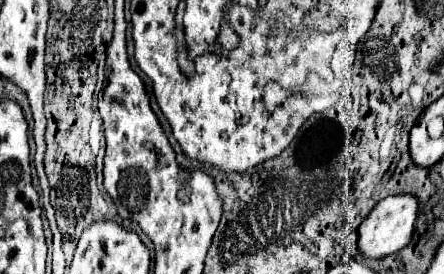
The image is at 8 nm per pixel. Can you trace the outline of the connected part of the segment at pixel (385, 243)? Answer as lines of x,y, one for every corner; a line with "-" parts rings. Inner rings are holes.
395,194
377,202
377,206
359,226
359,252
367,258
385,258
389,254
403,250
415,234
417,216
419,216
419,202
413,194

